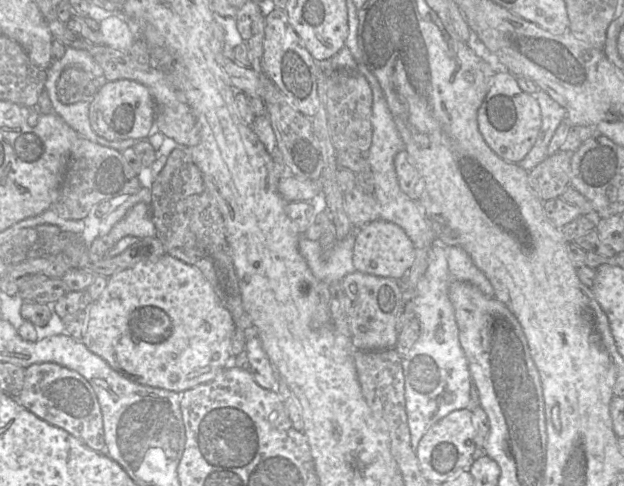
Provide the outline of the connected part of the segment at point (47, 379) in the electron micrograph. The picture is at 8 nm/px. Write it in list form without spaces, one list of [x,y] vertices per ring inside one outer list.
[[[57,363],[32,364],[25,369],[19,403],[37,417],[62,428],[95,452],[105,452],[102,411],[90,383],[78,372]]]

